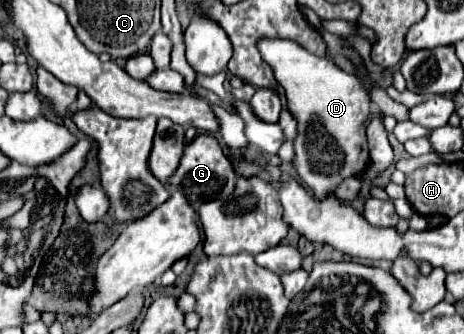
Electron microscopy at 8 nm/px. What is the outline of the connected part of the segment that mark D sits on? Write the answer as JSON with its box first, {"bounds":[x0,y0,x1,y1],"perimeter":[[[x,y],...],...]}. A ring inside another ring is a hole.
{"bounds":[259,39,371,197],"perimeter":[[[263,39],[259,41],[259,51],[273,67],[277,81],[285,89],[287,107],[299,123],[293,167],[301,183],[307,185],[315,197],[333,195],[335,185],[343,181],[343,177],[361,173],[369,161],[363,121],[369,115],[371,101],[359,77],[347,75],[331,61],[307,53],[295,41]]]}

